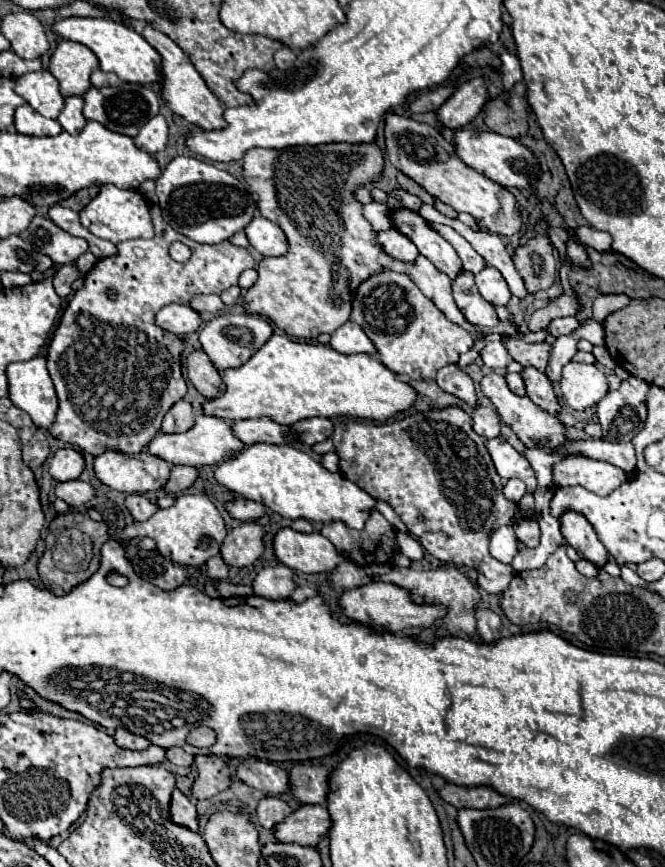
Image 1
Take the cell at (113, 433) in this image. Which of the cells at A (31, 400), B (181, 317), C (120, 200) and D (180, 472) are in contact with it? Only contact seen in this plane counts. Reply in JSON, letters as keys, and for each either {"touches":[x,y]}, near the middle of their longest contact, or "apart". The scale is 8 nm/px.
{"A":{"touches":[55,391]},"B":{"touches":[163,328]},"C":{"touches":[143,238]},"D":"apart"}

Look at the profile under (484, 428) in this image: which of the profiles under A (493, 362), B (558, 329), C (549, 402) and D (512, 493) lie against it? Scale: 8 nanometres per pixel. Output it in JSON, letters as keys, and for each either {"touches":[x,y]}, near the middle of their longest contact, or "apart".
{"A":"apart","B":"apart","C":"apart","D":"apart"}

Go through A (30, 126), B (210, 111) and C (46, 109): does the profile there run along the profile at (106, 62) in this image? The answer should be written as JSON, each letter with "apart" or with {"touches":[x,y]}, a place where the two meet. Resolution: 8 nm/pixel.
{"A":"apart","B":{"touches":[151,46]},"C":"apart"}

